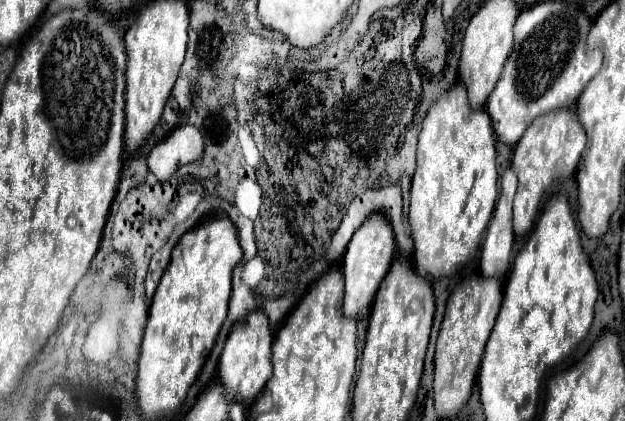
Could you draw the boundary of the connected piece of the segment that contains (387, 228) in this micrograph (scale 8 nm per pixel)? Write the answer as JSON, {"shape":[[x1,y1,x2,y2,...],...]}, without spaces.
{"shape":[[369,216,365,224,353,234,345,258,343,258,343,276,345,276,345,302,343,302,343,314,347,318,363,318,377,294,377,288,381,280,385,278,391,262,395,258,395,238,391,224,385,216]]}

